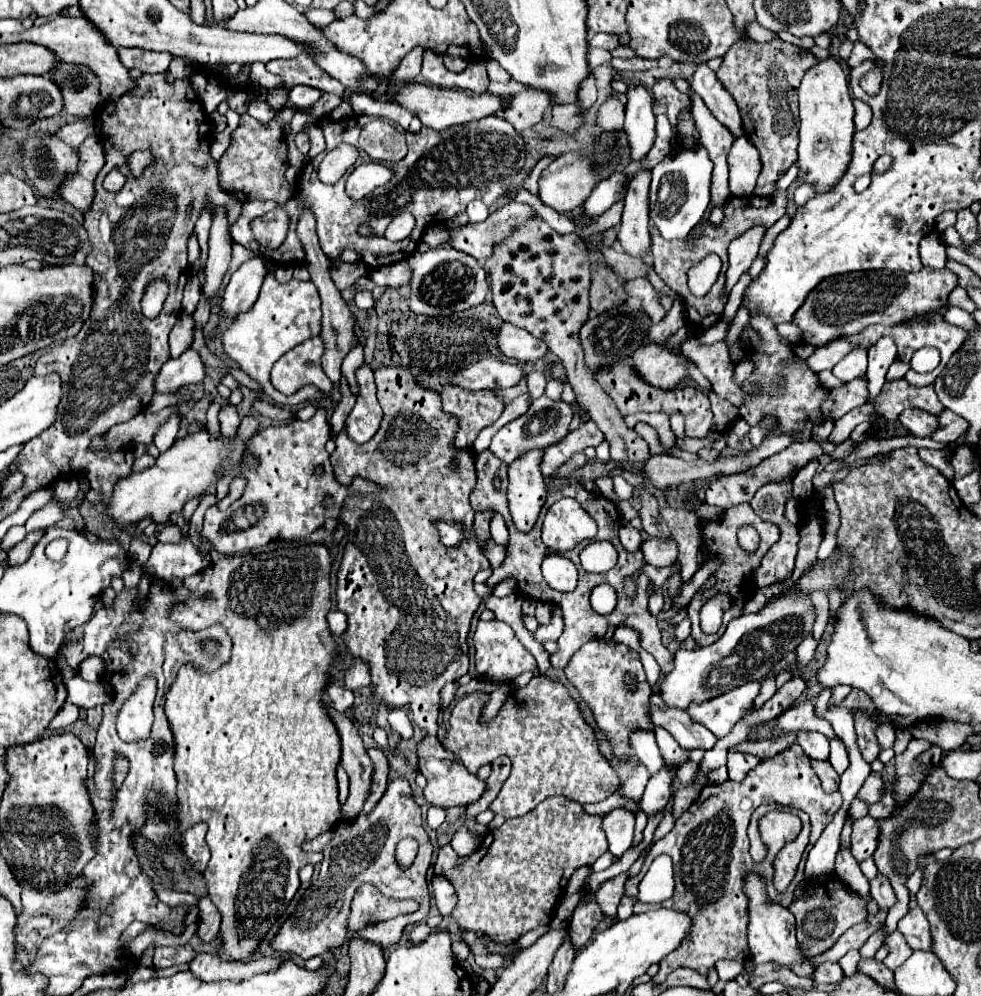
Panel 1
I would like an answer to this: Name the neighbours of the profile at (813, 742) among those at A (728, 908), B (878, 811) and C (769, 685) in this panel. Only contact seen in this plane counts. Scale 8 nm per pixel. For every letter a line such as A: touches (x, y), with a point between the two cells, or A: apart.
A: touches (804, 751)
B: apart
C: apart

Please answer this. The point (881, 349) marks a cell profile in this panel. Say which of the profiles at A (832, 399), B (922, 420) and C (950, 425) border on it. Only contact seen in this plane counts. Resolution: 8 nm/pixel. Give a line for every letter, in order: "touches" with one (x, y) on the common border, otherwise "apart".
A: touches (867, 387)
B: apart
C: apart

